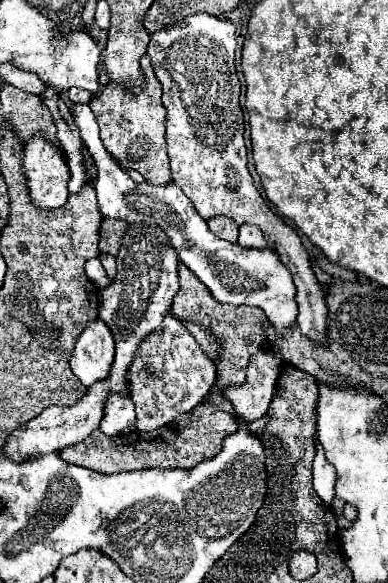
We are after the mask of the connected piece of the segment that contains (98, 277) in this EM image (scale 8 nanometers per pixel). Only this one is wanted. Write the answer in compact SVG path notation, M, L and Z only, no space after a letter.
M88 259L88 261L86 261L86 265L84 265L84 269L86 269L88 279L90 279L90 281L94 281L98 287L108 287L108 285L110 285L110 281L108 281L108 277L106 277L104 269L102 269L100 259Z

